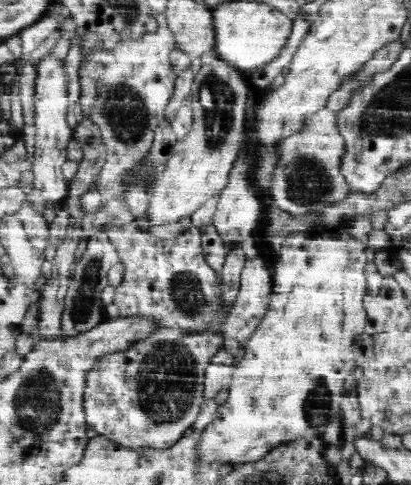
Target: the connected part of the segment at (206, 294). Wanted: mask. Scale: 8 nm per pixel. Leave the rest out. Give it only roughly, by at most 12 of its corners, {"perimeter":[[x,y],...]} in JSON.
{"perimeter":[[201,227],[103,228],[123,263],[120,316],[245,346],[273,276],[246,261],[227,302]]}

